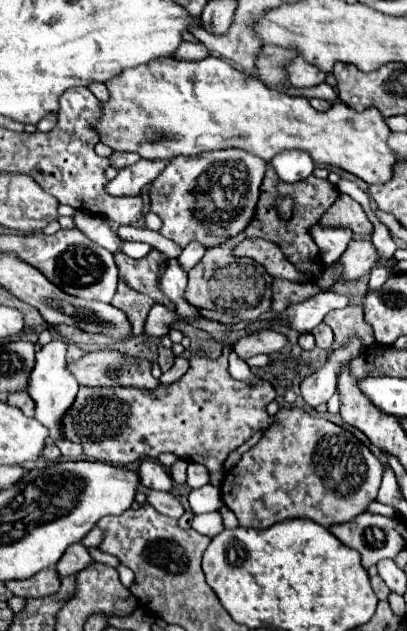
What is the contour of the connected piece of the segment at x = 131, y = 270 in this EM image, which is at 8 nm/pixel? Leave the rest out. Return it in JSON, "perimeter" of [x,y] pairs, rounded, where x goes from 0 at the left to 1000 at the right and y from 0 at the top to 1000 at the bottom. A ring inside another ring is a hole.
{"perimeter":[[[373,395],[373,401],[354,410],[324,410],[305,401],[280,401],[280,414],[290,423],[290,439],[329,461],[373,471],[383,480],[408,480],[408,471],[388,464],[388,420],[408,414],[408,407]]]}

